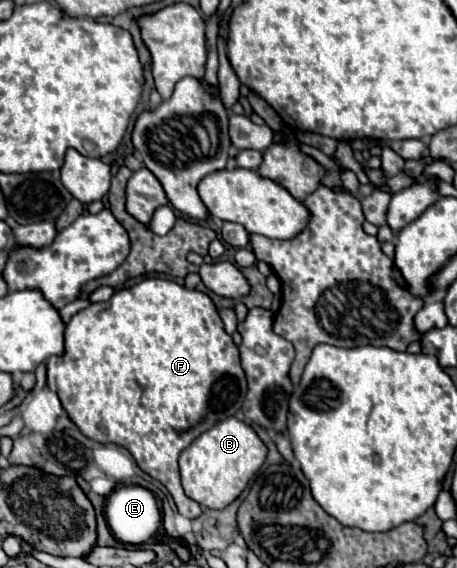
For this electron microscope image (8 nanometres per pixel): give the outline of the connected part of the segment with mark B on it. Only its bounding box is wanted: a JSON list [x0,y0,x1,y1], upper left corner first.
[179,417,267,509]

